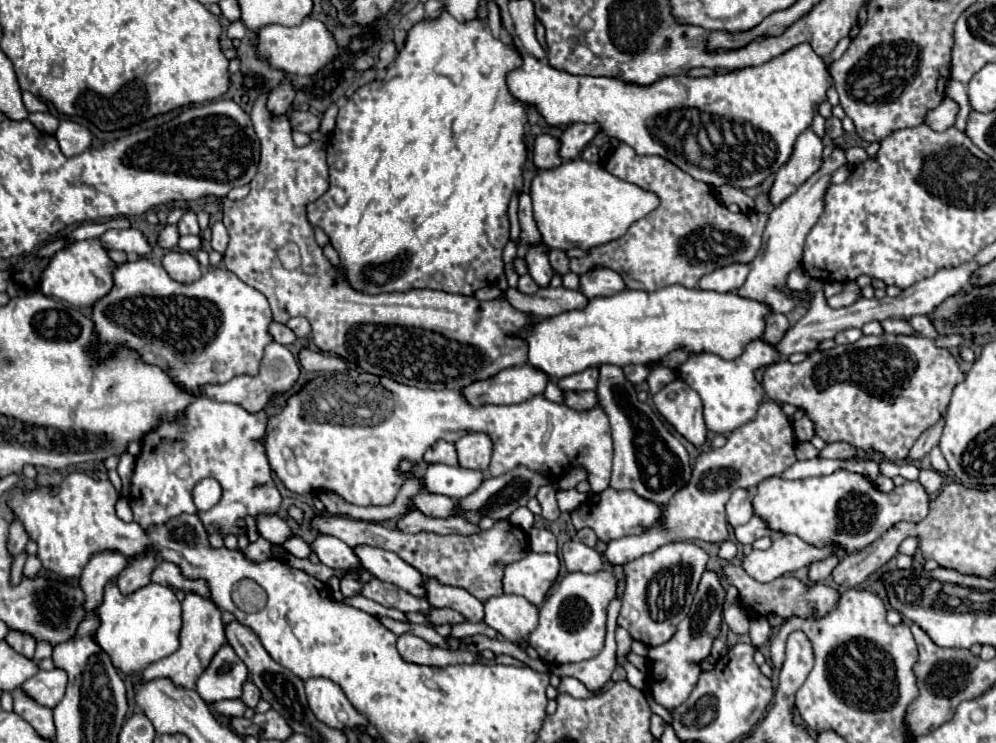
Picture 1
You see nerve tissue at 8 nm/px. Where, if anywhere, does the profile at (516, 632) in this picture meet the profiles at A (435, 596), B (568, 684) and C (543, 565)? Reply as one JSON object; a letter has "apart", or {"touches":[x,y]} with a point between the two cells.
{"A":{"touches":[484,612]},"B":"apart","C":{"touches":[524,598]}}

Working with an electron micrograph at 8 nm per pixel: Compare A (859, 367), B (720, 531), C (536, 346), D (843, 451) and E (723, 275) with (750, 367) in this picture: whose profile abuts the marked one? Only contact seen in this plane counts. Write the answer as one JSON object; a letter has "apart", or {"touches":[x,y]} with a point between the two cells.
{"A":{"touches":[763,388]},"B":{"touches":[751,420]},"C":{"touches":[725,358]},"D":"apart","E":"apart"}

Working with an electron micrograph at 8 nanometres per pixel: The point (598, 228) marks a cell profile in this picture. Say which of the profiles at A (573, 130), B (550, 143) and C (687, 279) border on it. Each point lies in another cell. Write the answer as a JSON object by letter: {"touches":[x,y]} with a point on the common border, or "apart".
{"A":{"touches":[572,159]},"B":{"touches":[552,168]},"C":{"touches":[639,218]}}

